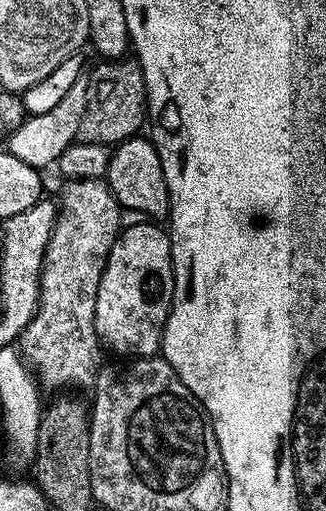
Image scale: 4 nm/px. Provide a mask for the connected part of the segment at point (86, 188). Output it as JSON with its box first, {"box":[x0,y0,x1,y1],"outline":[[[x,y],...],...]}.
{"box":[17,178,121,392],"outline":[[[76,178],[66,183],[67,187],[60,192],[57,197],[57,213],[55,216],[55,227],[49,236],[49,242],[43,253],[43,267],[39,273],[39,303],[35,308],[35,315],[29,320],[29,324],[19,335],[17,339],[17,349],[22,355],[24,362],[33,371],[40,387],[55,390],[51,392],[63,392],[66,386],[87,386],[87,388],[94,387],[95,376],[99,373],[101,359],[99,359],[99,350],[101,351],[101,343],[97,332],[95,331],[95,309],[97,308],[97,288],[101,284],[101,276],[103,269],[107,263],[107,254],[113,248],[116,238],[119,237],[121,231],[117,224],[117,216],[121,209],[118,200],[113,196],[111,189],[107,187],[106,181],[97,178]]]}

